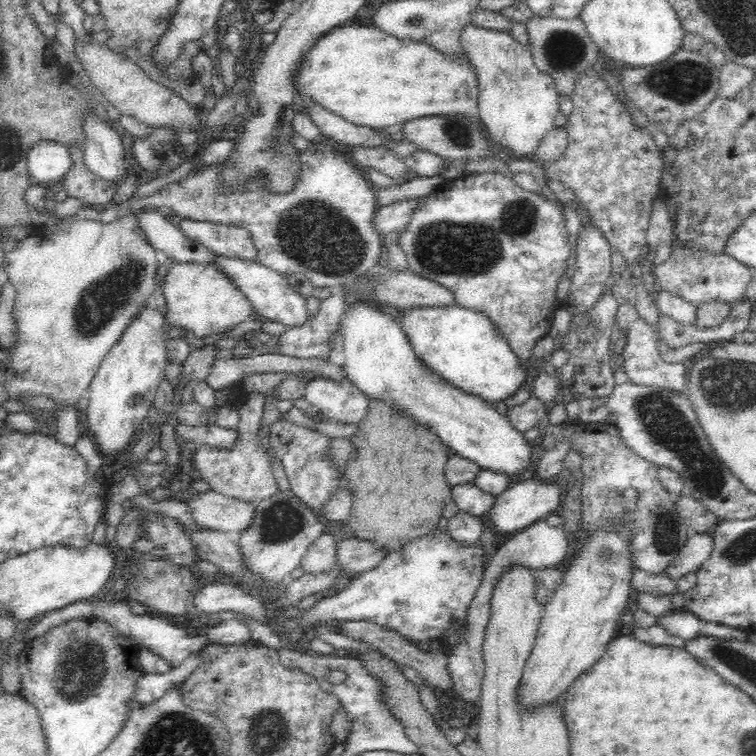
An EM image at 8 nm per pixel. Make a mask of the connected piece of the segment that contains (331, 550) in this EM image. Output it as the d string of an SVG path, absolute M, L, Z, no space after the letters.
M324 531L302 557L301 567L305 572L328 572L337 563L338 540L341 534Z

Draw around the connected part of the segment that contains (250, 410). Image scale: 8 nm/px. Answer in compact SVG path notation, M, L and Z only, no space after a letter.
M252 392L244 404L239 405L240 440L232 450L220 450L211 446L200 445L193 457L194 480L204 480L209 490L218 491L224 495L242 500L261 501L266 497L274 496L280 491L275 476L269 467L269 460L266 453L256 444L256 436L264 414L265 400L259 392Z

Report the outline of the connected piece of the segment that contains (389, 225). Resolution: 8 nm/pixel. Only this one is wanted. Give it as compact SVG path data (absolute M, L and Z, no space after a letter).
M424 195L404 198L404 200L396 200L392 204L386 204L386 206L379 206L375 216L377 230L382 236L386 236L394 230L404 230L420 204L424 204Z

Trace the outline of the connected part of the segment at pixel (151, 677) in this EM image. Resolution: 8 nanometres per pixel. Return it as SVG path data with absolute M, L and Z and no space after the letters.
M200 651L188 656L179 666L171 667L164 673L144 673L144 676L140 676L140 680L136 682L135 700L142 706L156 703L163 698L169 688L184 681L199 664Z

